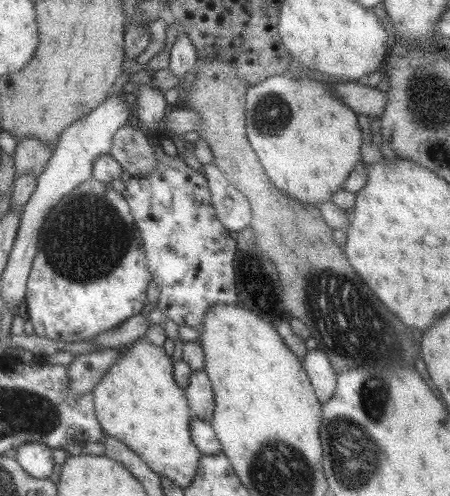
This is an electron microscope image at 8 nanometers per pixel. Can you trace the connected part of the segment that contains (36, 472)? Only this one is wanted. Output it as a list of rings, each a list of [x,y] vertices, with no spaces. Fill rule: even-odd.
[[[27,442],[16,449],[16,461],[31,477],[48,479],[53,470],[52,449],[38,442]]]

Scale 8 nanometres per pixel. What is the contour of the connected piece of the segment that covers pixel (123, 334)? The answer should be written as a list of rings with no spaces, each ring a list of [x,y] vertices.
[[[146,311],[139,312],[125,319],[125,322],[95,335],[96,351],[101,349],[125,348],[133,341],[144,336],[147,327],[152,323],[146,316]]]

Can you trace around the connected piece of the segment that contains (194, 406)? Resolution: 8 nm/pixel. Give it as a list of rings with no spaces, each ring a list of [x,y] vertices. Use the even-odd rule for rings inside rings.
[[[203,370],[191,371],[184,395],[191,415],[209,421],[214,409],[214,394],[211,382]]]

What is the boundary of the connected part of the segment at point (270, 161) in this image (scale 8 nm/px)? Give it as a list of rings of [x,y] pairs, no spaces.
[[[285,71],[265,80],[250,85],[245,97],[246,140],[254,150],[261,167],[269,181],[287,197],[303,203],[318,206],[323,201],[330,201],[335,192],[343,188],[343,181],[361,160],[359,148],[365,141],[362,128],[354,113],[337,94],[329,90],[327,83],[312,80],[297,71]]]

